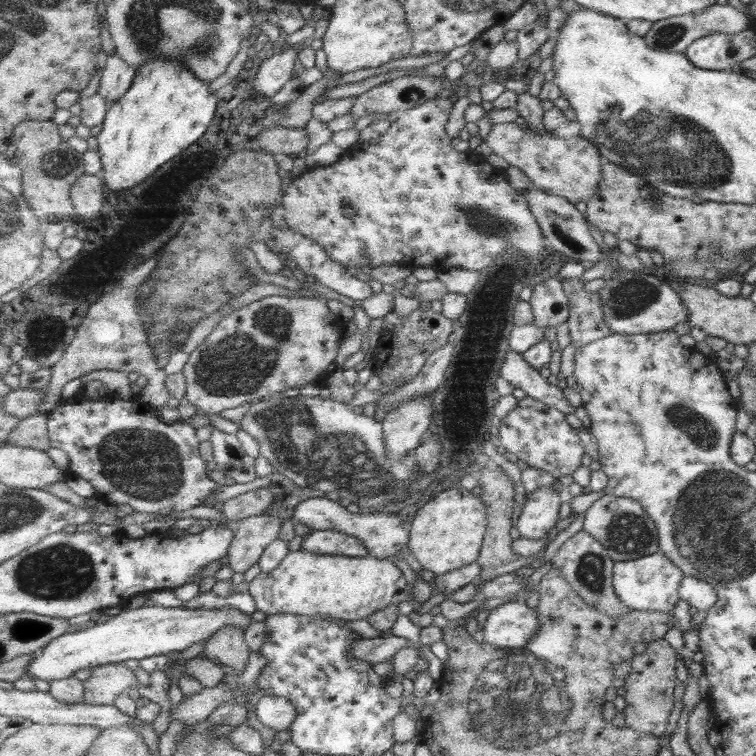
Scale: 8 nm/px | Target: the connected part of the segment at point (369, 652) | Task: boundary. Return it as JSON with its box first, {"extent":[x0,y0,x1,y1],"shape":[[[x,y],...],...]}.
{"extent":[349,634,409,664],"shape":[[[389,634],[375,639],[363,638],[357,644],[353,644],[353,648],[349,651],[351,651],[351,657],[355,657],[355,659],[377,664],[377,662],[390,661],[392,656],[406,646],[409,646],[407,638]]]}

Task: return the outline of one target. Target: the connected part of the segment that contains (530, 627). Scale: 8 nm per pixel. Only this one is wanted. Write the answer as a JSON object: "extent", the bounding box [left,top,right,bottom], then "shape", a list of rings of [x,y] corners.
{"extent":[484,602,541,648],"shape":[[[509,602],[484,618],[484,640],[501,648],[521,648],[538,630],[541,622],[534,608],[524,602]]]}

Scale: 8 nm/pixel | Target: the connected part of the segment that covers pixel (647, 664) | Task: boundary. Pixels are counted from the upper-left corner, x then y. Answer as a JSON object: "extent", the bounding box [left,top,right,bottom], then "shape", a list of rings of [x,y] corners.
{"extent":[623,639,676,737],"shape":[[[664,639],[645,643],[641,653],[634,653],[629,659],[630,672],[623,679],[625,684],[624,726],[643,734],[661,737],[667,726],[667,718],[673,704],[673,688],[676,686],[675,660],[676,652]]]}

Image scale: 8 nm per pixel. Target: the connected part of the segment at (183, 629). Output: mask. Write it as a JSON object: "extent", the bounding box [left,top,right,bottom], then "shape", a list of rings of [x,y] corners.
{"extent":[27,606,253,684],"shape":[[[142,606],[136,610],[125,609],[103,624],[89,629],[65,633],[52,640],[37,657],[27,665],[28,678],[41,679],[50,684],[53,681],[74,677],[79,670],[103,666],[104,664],[123,664],[125,660],[151,658],[159,654],[182,651],[197,642],[206,642],[219,630],[226,627],[245,628],[253,622],[249,615],[238,609],[224,607],[216,610],[187,609],[185,607],[163,608],[163,606]]]}

